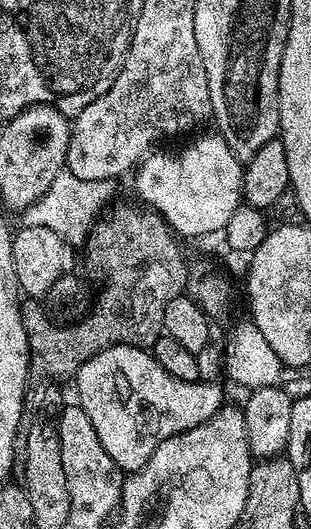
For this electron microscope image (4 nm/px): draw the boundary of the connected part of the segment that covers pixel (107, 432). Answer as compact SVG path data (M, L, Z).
M111 345L98 351L98 355L86 359L86 363L82 363L82 367L74 374L75 381L76 393L80 396L77 397L78 404L82 407L82 411L86 411L86 415L90 415L90 423L94 423L94 431L98 431L98 439L102 442L102 447L106 447L106 455L110 455L110 459L114 459L114 463L118 463L118 467L125 474L130 474L135 469L141 469L150 459L150 455L154 455L158 443L162 443L182 431L190 431L190 427L198 427L198 423L206 423L206 419L210 419L210 415L217 413L220 406L226 401L226 397L224 397L224 393L219 389L219 384L216 381L183 381L178 379L174 375L170 375L170 371L166 371L166 367L157 363L147 348L139 345Z

